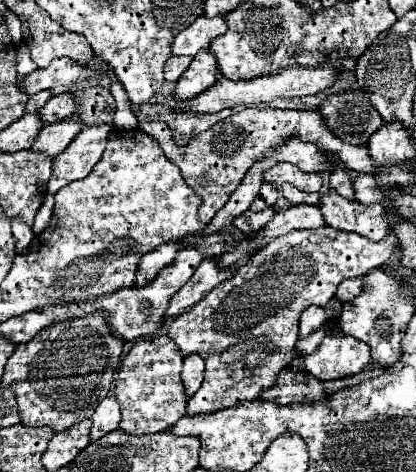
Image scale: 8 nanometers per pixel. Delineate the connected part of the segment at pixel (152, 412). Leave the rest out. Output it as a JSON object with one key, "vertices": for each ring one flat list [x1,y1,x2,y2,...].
{"vertices":[[168,336,136,340,122,360,116,380,116,398,122,404,120,430,128,434,152,434,174,426,186,414,186,394,180,378,182,354]]}

